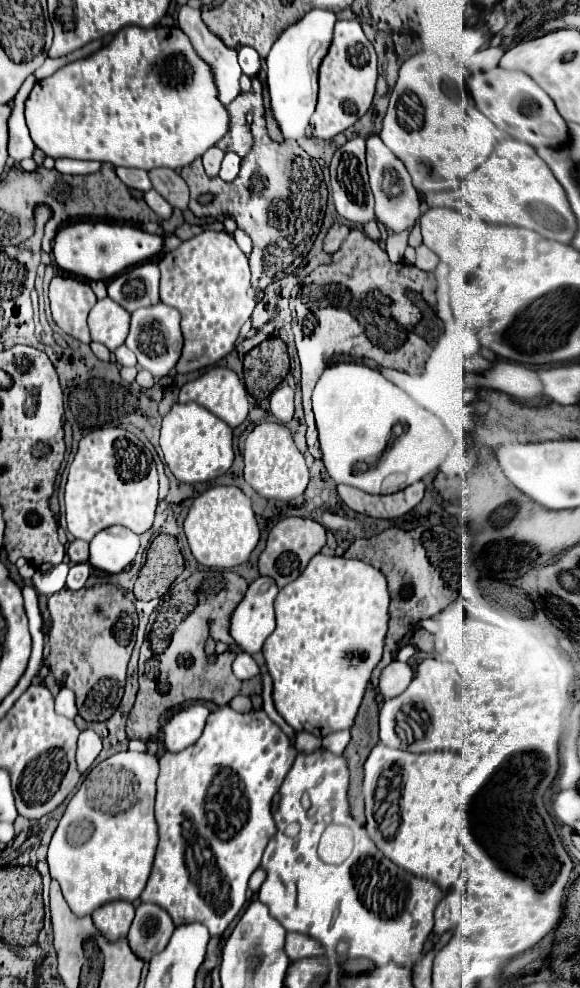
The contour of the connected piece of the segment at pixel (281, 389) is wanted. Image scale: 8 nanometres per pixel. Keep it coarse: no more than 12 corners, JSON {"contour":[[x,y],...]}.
{"contour":[[273,390],[271,412],[283,424],[293,418],[293,390]]}

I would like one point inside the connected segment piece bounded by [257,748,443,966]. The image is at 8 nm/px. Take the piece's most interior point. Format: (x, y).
(384, 913)

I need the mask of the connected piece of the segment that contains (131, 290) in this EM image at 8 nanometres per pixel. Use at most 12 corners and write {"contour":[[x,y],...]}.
{"contour":[[133,266],[107,282],[127,312],[159,302],[159,268]]}

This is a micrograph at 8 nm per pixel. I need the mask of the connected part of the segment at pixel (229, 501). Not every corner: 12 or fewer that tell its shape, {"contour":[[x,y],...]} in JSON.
{"contour":[[237,486],[199,494],[185,518],[195,560],[247,562],[259,542],[251,500]]}

